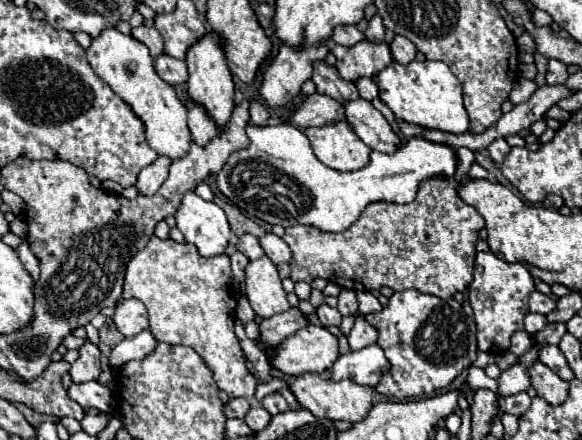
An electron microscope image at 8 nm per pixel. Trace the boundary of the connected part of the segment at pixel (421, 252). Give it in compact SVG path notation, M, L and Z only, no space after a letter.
M431 177L419 185L417 197L407 205L397 205L387 201L369 203L361 213L361 217L343 233L325 233L319 231L317 227L293 225L285 229L283 241L293 251L293 261L291 261L293 281L311 283L315 277L323 277L339 287L347 287L353 291L371 291L387 285L393 291L417 289L427 295L449 299L457 291L463 293L473 281L473 267L477 253L475 243L483 227L485 227L483 217L477 213L477 209L467 205L457 195L457 189L449 183L449 179Z

